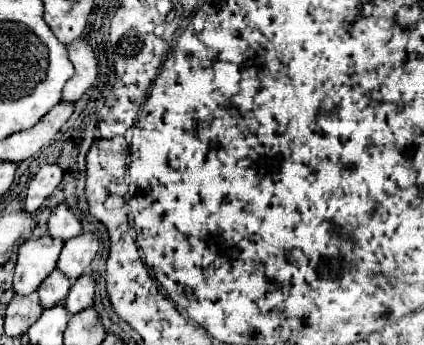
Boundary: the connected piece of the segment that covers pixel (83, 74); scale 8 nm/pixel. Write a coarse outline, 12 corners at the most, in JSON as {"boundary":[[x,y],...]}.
{"boundary":[[88,39],[68,45],[74,77],[62,99],[78,101],[98,75],[98,61]]}

